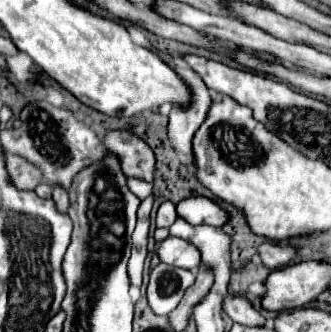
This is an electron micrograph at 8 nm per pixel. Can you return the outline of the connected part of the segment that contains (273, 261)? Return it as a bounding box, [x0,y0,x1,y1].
[258,242,298,270]

